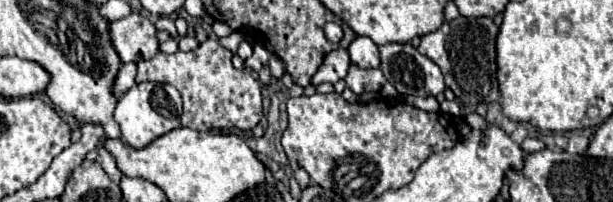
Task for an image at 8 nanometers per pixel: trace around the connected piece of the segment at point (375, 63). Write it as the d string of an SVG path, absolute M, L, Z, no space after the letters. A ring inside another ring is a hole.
M356 37L348 47L352 63L360 67L380 67L380 55L378 47L368 37Z

